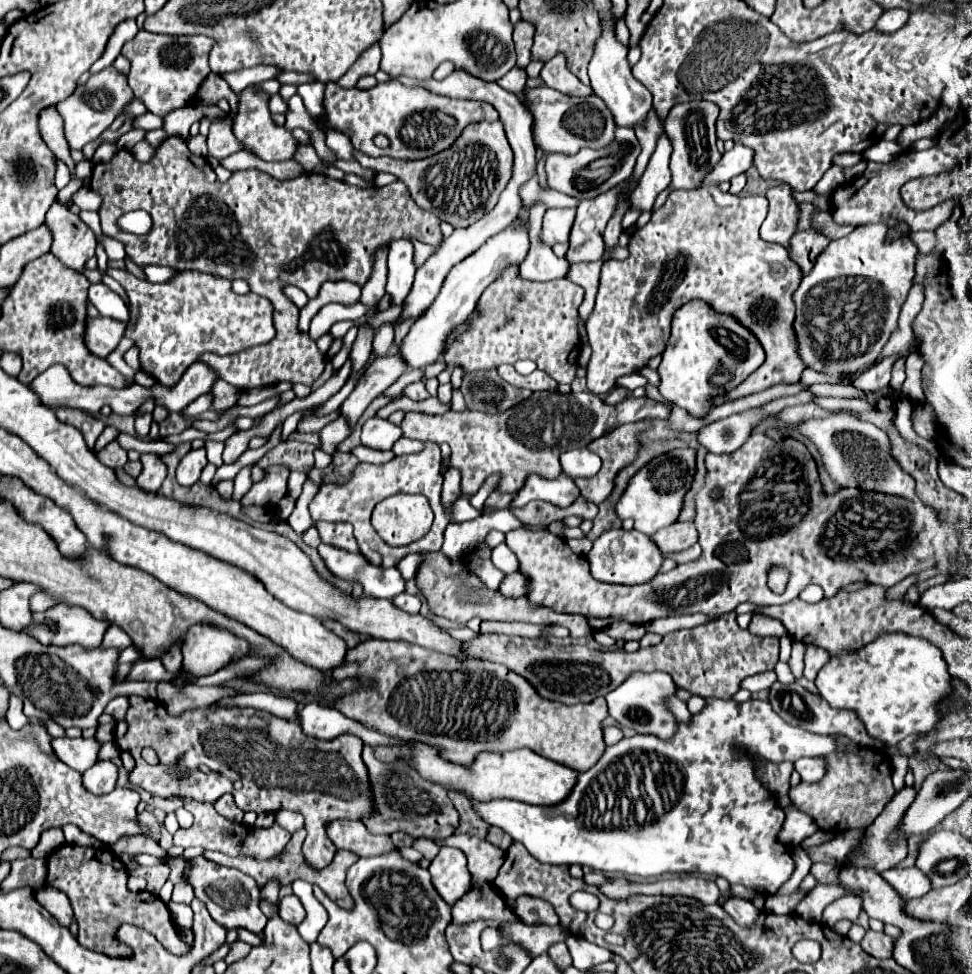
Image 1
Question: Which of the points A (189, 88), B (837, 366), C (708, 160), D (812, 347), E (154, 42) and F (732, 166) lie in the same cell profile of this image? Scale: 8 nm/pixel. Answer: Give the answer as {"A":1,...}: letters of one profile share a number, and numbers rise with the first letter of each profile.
{"A":1,"B":2,"C":3,"D":2,"E":1,"F":4}

